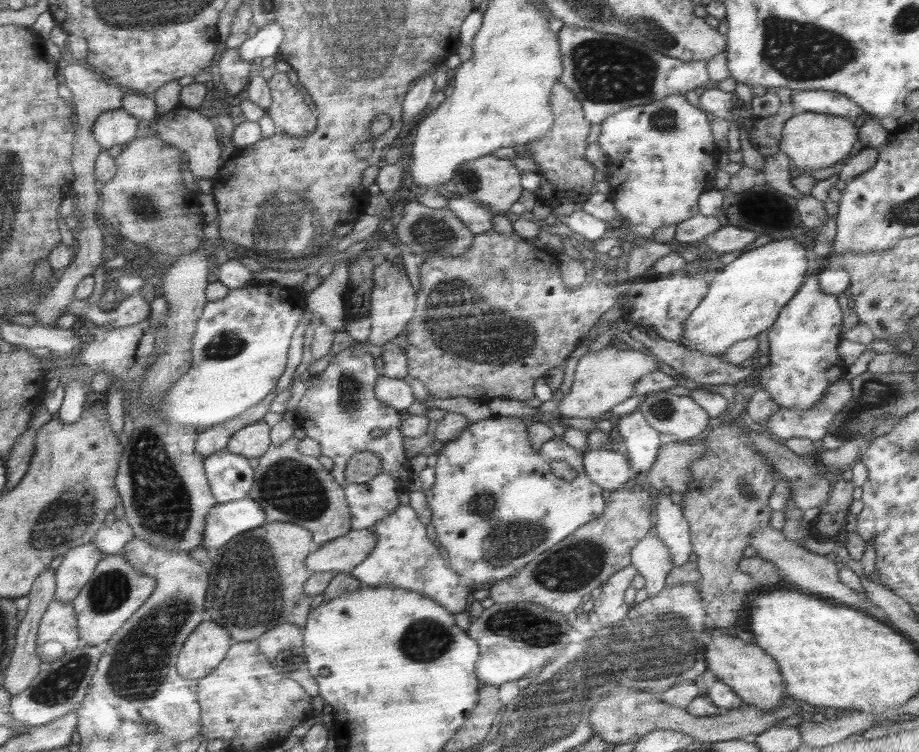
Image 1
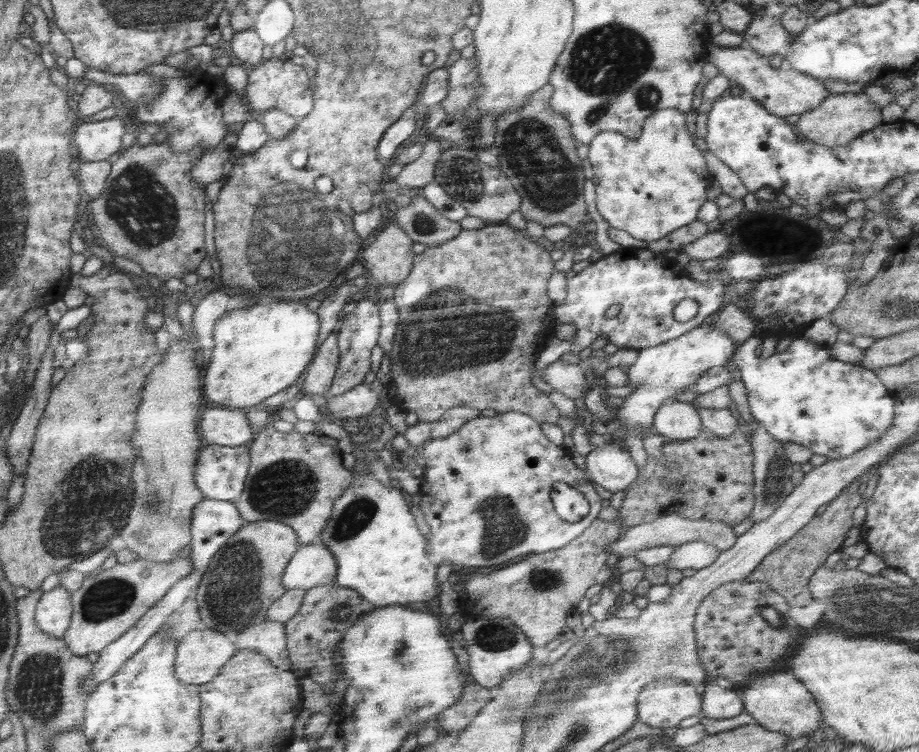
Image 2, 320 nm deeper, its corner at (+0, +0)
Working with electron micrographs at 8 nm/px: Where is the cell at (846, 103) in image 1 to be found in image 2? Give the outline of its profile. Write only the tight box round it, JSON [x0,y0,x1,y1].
[705,41,828,117]

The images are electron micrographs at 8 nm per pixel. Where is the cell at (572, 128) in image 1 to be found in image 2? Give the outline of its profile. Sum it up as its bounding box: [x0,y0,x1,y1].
[494,82,588,234]

